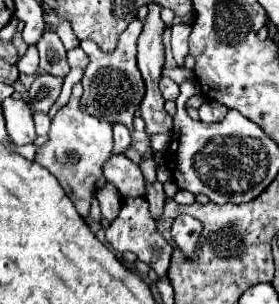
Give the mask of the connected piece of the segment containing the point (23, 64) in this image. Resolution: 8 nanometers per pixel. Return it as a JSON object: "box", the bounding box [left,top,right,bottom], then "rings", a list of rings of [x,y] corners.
{"box":[16,45,38,75],"rings":[[[36,45],[28,46],[26,55],[16,63],[18,71],[20,73],[26,73],[26,75],[36,75],[38,73],[38,49]]]}

